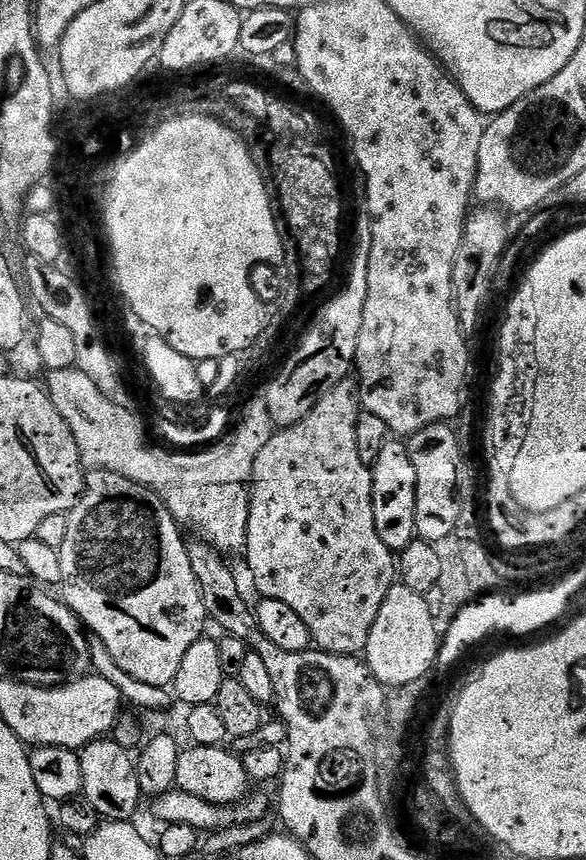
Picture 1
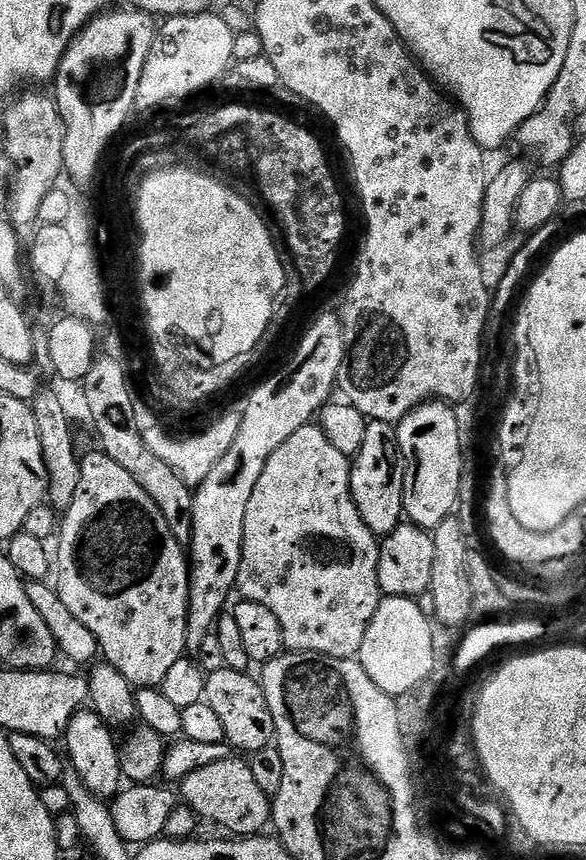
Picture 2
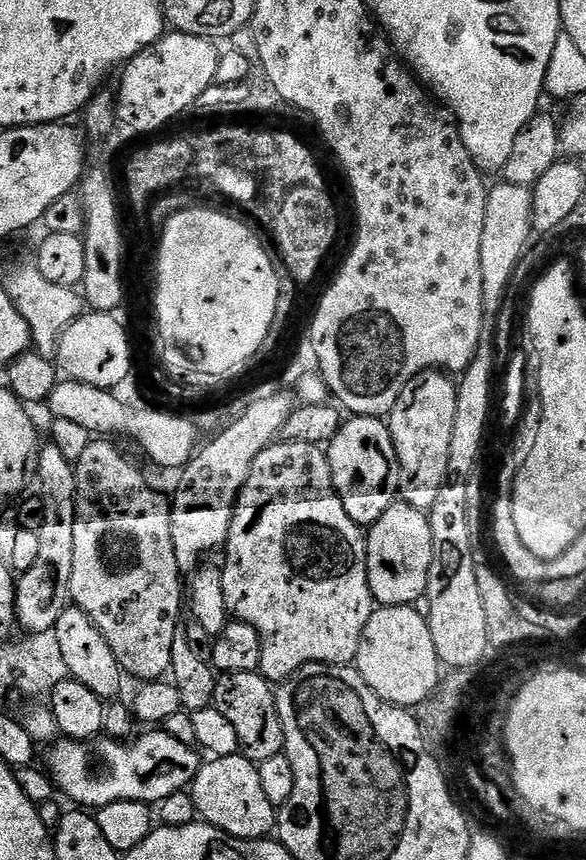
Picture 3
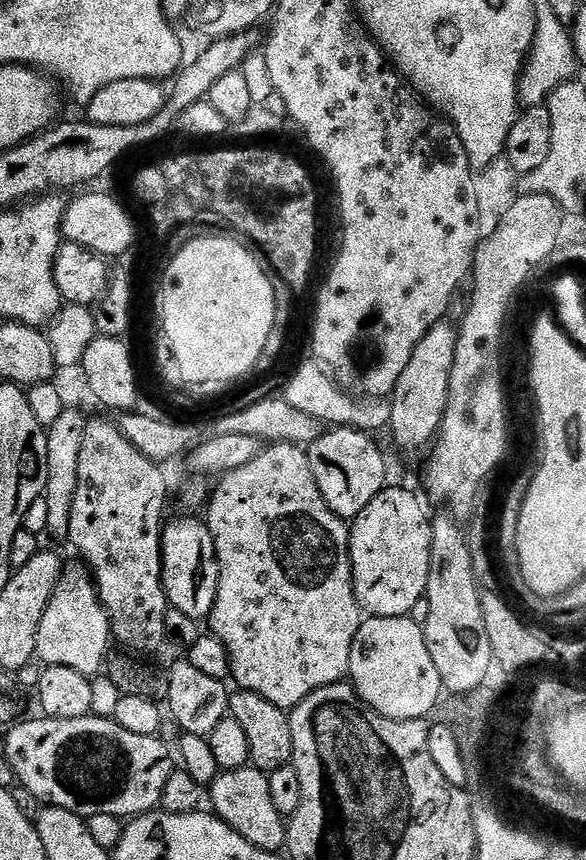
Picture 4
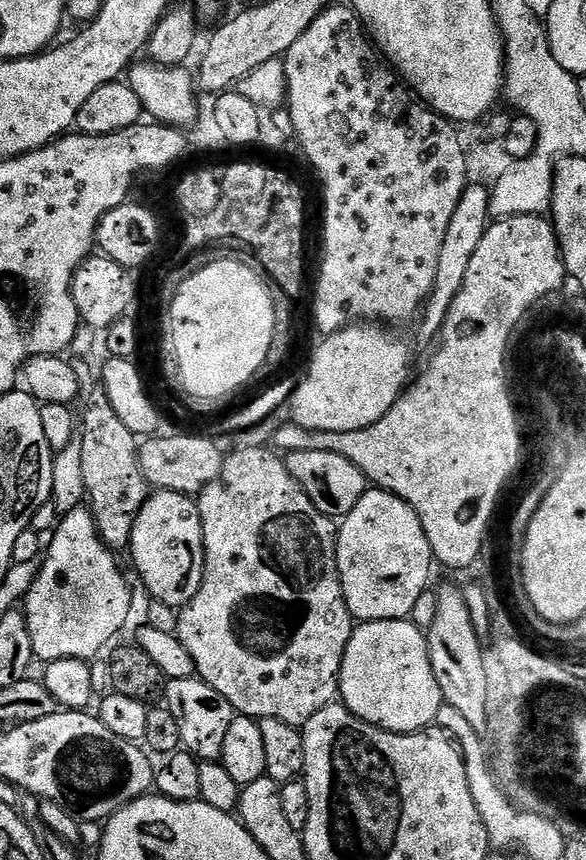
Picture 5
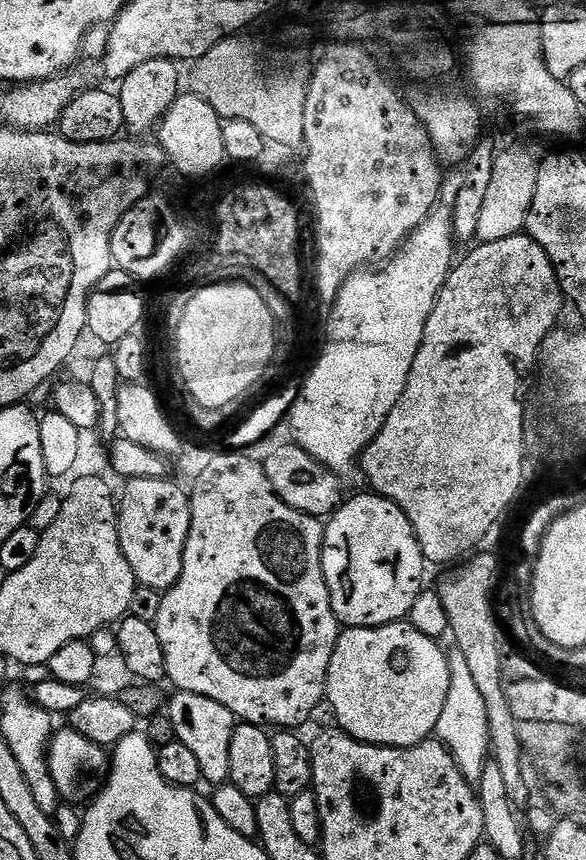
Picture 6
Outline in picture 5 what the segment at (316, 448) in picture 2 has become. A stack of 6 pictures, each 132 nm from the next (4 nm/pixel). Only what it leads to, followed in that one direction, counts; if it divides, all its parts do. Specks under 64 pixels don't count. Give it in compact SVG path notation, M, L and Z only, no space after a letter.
M268 446L238 450L237 453L225 455L220 476L214 478L198 493L198 503L204 531L206 574L202 578L202 590L194 594L194 598L185 608L179 609L180 621L176 627L176 635L180 637L182 646L186 646L196 666L196 676L214 686L214 690L218 690L218 694L222 694L239 715L251 716L259 721L278 718L287 724L303 726L310 718L314 718L314 714L318 714L318 710L322 710L337 699L342 658L346 654L346 646L350 642L354 627L354 618L346 606L336 561L337 521L331 516L322 514L322 510L318 510L314 502L310 502L306 490L302 490L300 483L290 474L285 457Z

